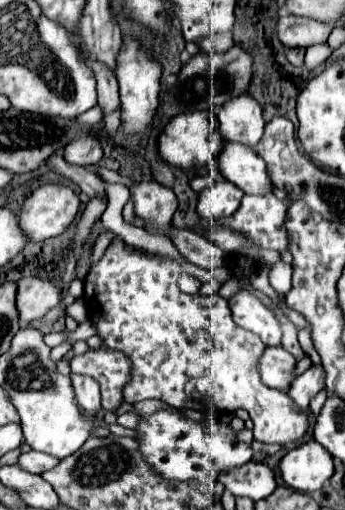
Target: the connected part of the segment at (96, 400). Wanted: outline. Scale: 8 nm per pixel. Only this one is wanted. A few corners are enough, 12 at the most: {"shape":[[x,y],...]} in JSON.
{"shape":[[72,376],[78,404],[98,412],[100,388],[88,376]]}

